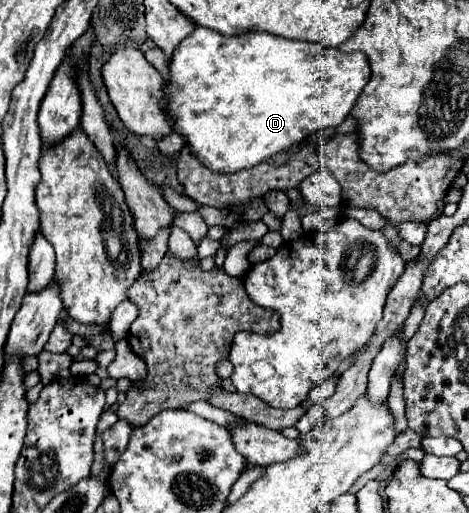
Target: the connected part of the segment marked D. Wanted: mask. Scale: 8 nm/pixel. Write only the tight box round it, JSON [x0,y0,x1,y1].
[164,27,368,173]

